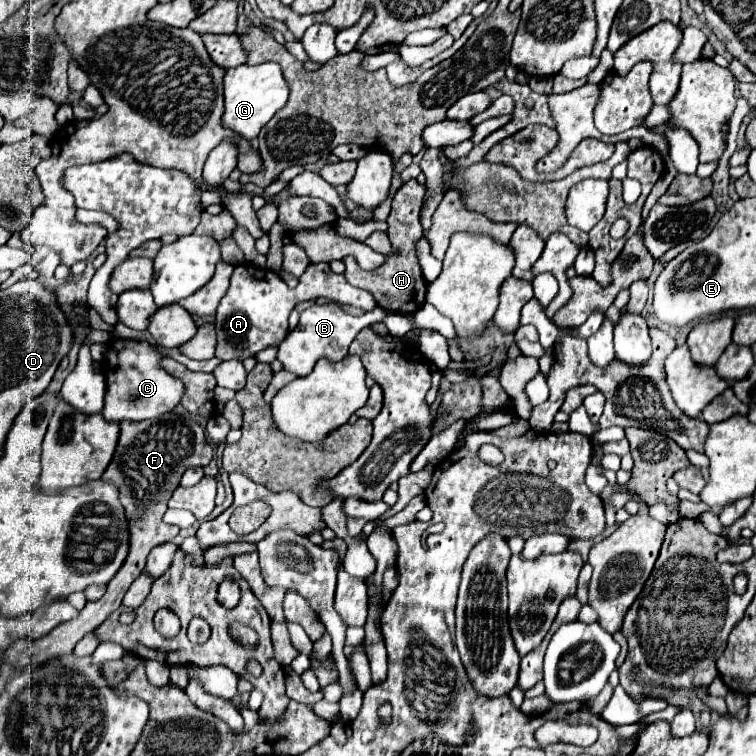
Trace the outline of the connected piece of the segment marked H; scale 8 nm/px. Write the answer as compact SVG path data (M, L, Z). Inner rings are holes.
M411 179L408 183L404 183L394 199L392 199L392 211L388 217L388 231L390 231L390 243L394 247L394 253L386 255L386 263L382 263L378 269L374 271L364 271L358 267L354 257L346 257L346 271L344 277L350 285L360 287L360 289L368 289L372 291L376 303L392 313L414 313L424 305L424 297L426 297L426 279L422 275L420 263L418 263L418 253L416 253L416 243L422 239L422 225L420 225L420 207L422 207L424 197L426 194L426 187L424 184L418 183L416 179Z

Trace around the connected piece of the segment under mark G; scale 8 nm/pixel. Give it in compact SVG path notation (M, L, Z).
M276 63L262 65L240 65L226 71L224 77L224 115L222 127L232 129L246 137L256 139L260 129L284 107L288 101L288 83L282 77L282 69Z

